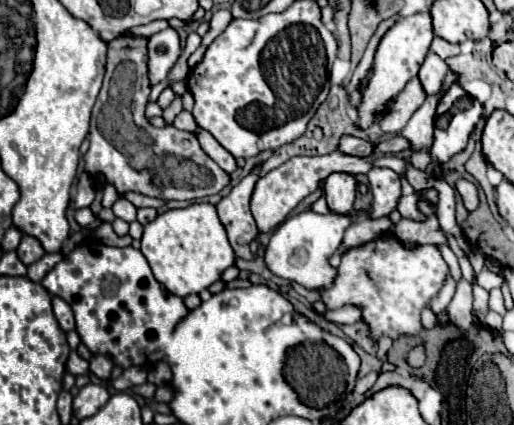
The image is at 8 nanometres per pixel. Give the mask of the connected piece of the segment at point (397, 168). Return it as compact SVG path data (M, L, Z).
M383 156L373 162L374 167L388 167L395 171L399 176L406 173L406 162L404 159L395 156Z

